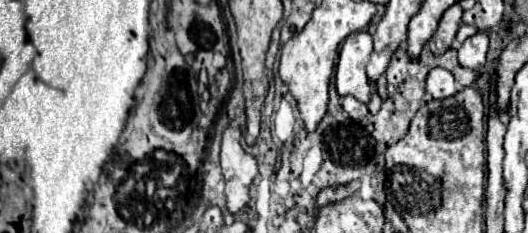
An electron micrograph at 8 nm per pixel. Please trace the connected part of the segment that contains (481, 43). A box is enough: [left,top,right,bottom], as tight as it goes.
[459,31,489,69]

